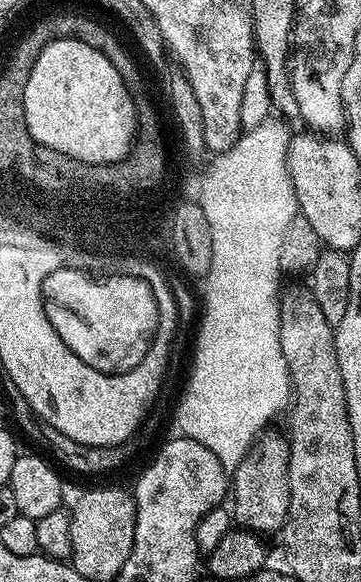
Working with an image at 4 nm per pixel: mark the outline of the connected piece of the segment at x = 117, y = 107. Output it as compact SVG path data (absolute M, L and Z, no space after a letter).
M73 38L68 40L53 40L48 46L44 46L44 50L36 58L36 62L32 66L32 74L28 78L28 86L24 86L24 106L30 112L32 138L42 143L44 146L52 146L53 148L63 147L74 156L87 155L98 158L113 158L120 154L120 150L126 149L128 143L128 126L130 124L132 96L128 90L123 87L120 74L114 72L111 64L107 63L106 57L98 48L85 45L84 42Z

